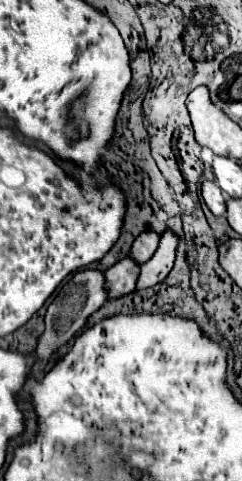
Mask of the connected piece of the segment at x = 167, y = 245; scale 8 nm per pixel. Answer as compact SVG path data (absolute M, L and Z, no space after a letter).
M166 232L160 238L160 246L158 246L156 254L140 268L140 276L136 280L136 290L146 290L150 286L156 286L170 274L172 264L174 264L176 244L178 244L178 238L172 232Z

